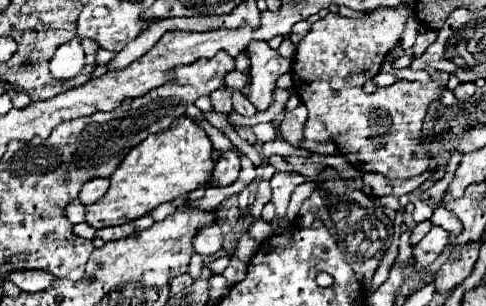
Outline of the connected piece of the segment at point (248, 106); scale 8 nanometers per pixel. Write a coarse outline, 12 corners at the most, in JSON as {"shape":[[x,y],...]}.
{"shape":[[232,95],[232,107],[236,113],[254,115],[256,113],[246,97]]}

